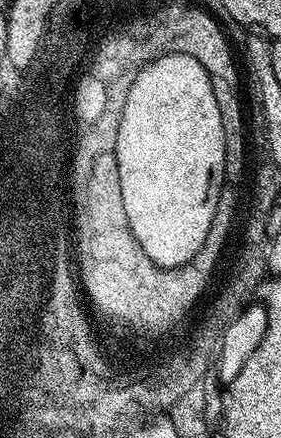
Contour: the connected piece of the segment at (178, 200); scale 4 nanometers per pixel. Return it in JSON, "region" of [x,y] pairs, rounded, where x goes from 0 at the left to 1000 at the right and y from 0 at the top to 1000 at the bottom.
{"region":[[[605,119],[601,123],[569,126],[544,142],[520,146],[477,176],[477,189],[452,212],[452,231],[438,247],[434,274],[423,276],[416,340],[416,384],[427,390],[452,390],[452,409],[466,409],[445,422],[445,454],[452,454],[452,479],[480,482],[488,500],[473,518],[502,518],[502,555],[523,557],[523,571],[541,589],[569,594],[601,591],[648,582],[655,591],[673,591],[673,580],[701,573],[708,541],[730,537],[730,516],[737,495],[758,484],[758,461],[765,459],[765,432],[779,422],[797,422],[786,413],[786,390],[808,381],[801,365],[801,336],[808,322],[794,313],[794,276],[779,258],[779,240],[765,231],[765,212],[754,208],[754,185],[747,171],[694,135],[694,130],[655,126],[651,121]]]}

